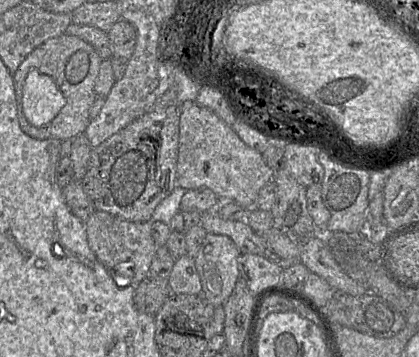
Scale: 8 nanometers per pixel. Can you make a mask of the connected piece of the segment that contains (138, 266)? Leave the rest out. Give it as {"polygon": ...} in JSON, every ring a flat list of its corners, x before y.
{"polygon":[[95,210,85,221,89,246,96,258,109,270,113,270,124,280,131,278,131,284,136,287,143,279,148,277,148,271,157,249,151,235,152,223,131,222,117,218,105,211]]}

